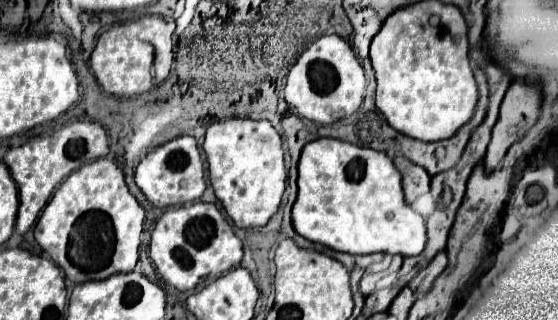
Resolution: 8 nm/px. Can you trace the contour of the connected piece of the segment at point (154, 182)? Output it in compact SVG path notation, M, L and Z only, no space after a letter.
M183 135L173 141L167 141L165 145L153 149L151 153L147 153L147 157L141 159L141 163L137 165L135 183L143 191L143 195L155 207L161 207L161 209L197 201L205 191L203 163L201 163L201 153L199 153L197 141L189 135Z

